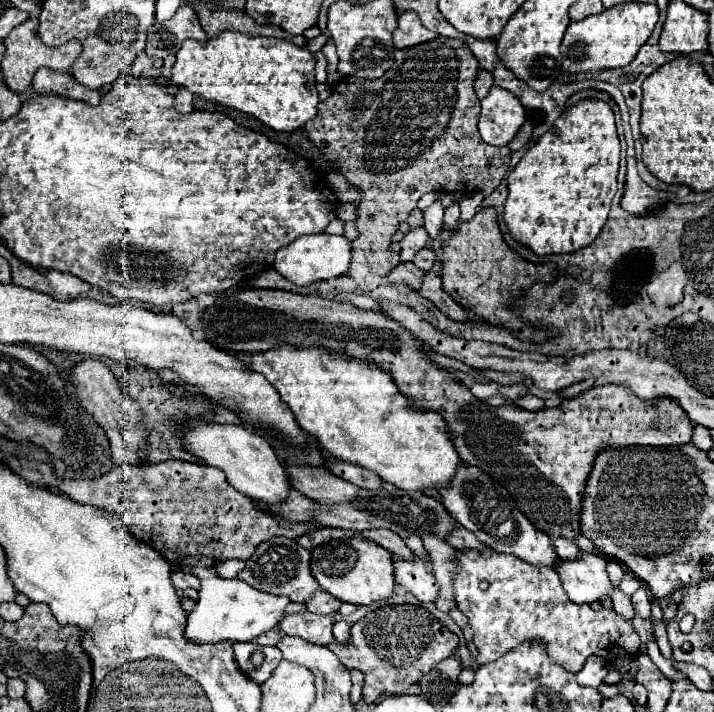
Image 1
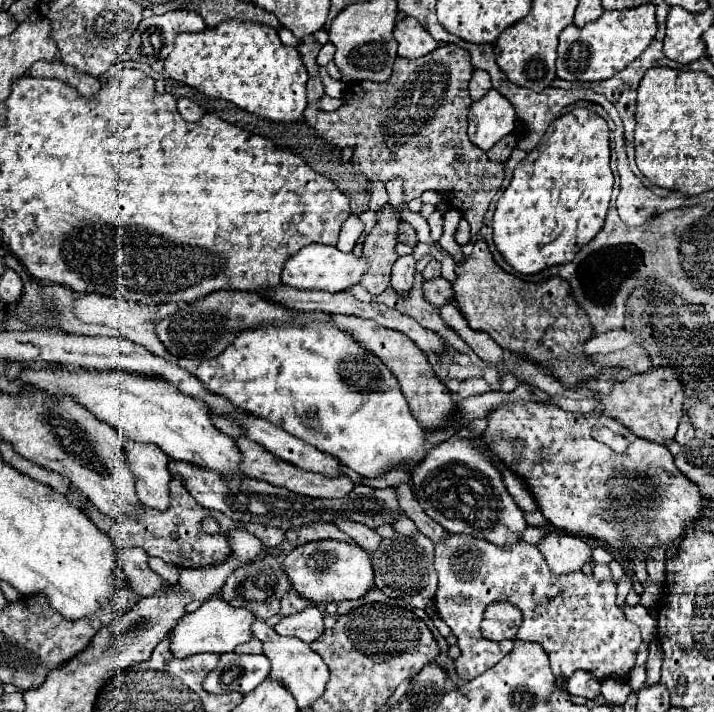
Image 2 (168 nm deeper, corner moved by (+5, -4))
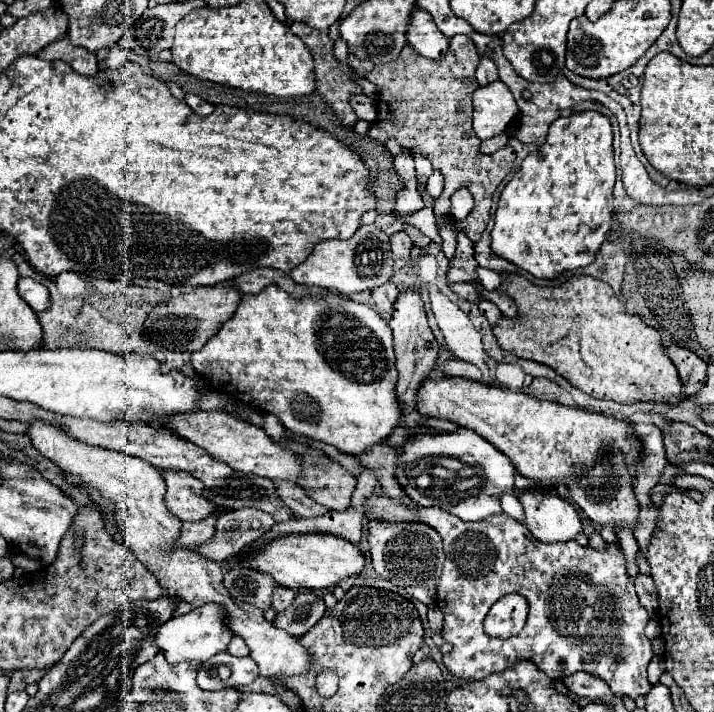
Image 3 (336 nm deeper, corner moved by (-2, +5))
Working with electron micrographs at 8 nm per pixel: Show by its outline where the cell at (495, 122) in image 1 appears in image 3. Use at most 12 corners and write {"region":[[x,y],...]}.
{"region":[[496,80],[472,96],[480,140],[506,130],[518,104]]}

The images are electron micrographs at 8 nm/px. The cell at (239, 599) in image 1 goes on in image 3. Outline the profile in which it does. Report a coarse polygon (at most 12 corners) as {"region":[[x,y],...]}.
{"region":[[218,604],[172,616],[156,646],[166,660],[198,660],[228,648],[234,632]]}

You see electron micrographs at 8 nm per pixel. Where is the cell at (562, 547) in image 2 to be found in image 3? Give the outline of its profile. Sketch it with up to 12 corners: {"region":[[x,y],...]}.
{"region":[[524,492],[524,524],[546,544],[582,532],[576,508],[554,492]]}

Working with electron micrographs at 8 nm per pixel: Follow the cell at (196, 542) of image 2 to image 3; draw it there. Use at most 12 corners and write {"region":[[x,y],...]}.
{"region":[[220,508],[198,522],[184,522],[176,546],[198,548],[216,534]]}

